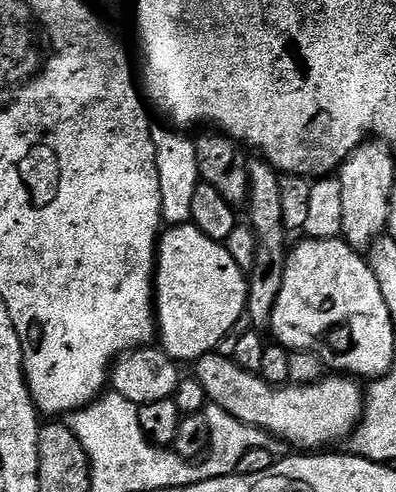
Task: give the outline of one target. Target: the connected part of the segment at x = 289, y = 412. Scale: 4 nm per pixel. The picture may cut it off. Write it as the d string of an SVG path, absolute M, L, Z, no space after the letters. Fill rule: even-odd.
M192 222L181 227L169 227L166 232L161 239L161 268L157 271L157 327L161 330L160 346L165 354L174 361L202 358L197 363L195 378L202 383L208 395L208 402L227 409L231 417L247 425L269 432L280 442L282 439L283 442L290 443L293 449L304 449L313 453L318 449L328 448L325 447L328 443L337 443L340 439L341 442L348 440L361 422L361 412L365 409L363 387L356 378L326 377L311 387L278 385L268 383L260 374L244 371L232 358L205 355L208 351L215 350L225 338L228 340L234 334L233 326L246 314L245 302L249 291L243 291L243 285L249 285L249 280L246 272L242 271L231 257L226 244L216 243L199 228L194 227Z

